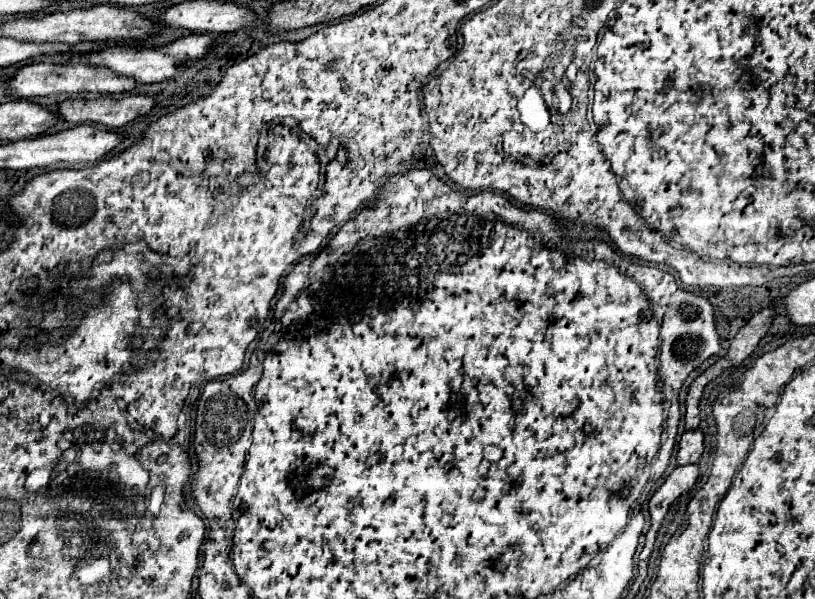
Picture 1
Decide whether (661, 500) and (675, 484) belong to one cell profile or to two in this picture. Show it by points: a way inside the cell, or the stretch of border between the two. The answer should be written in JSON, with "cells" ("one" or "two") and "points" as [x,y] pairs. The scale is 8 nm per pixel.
{"cells":"one","points":[[666,492]]}

